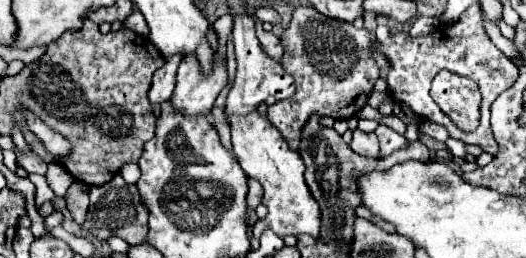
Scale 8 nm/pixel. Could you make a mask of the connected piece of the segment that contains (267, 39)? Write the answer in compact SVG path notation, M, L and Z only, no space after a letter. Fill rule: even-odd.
M259 22L259 28L257 28L257 38L259 38L259 44L263 46L263 50L265 50L265 52L271 52L271 58L273 58L275 62L279 62L279 60L281 60L281 54L283 54L283 46L279 44L279 38L277 38L275 34L265 32L265 30L261 28L261 22Z

